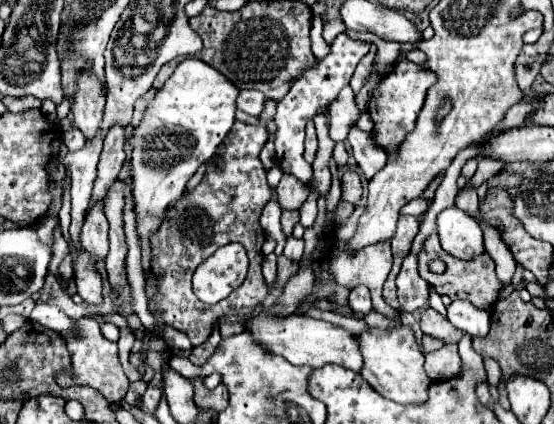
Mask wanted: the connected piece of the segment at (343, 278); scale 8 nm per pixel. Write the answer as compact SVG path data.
M333 242L335 246L331 248L331 254L335 254L335 258L331 260L331 274L333 278L337 280L337 284L341 286L347 286L347 288L355 288L357 284L365 284L369 290L371 290L371 298L373 298L373 310L383 314L385 318L389 320L399 320L401 314L391 308L383 296L381 296L381 288L383 288L383 282L387 280L389 272L391 272L391 264L393 264L393 258L391 258L391 246L389 242L381 242L381 244L375 244L375 246L367 246L363 250L359 250L355 256L349 256L345 254L345 242Z

